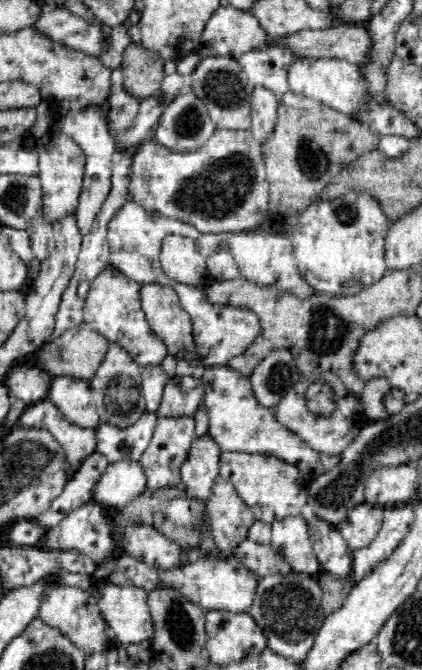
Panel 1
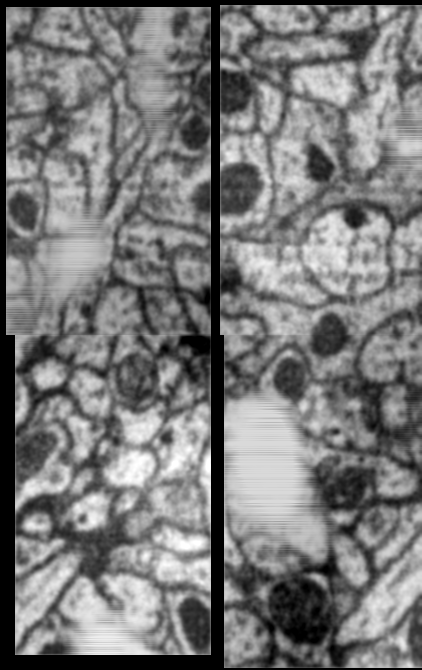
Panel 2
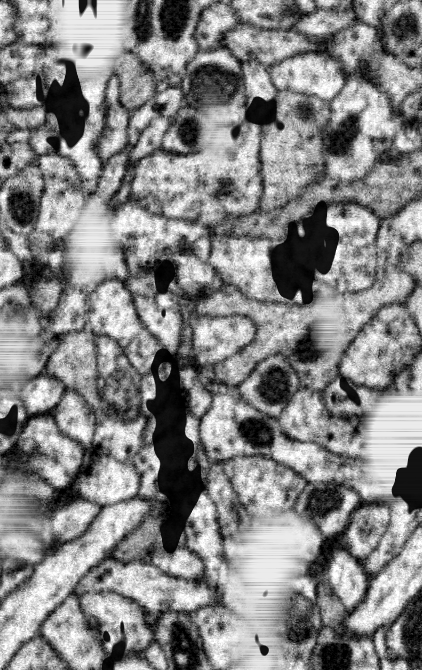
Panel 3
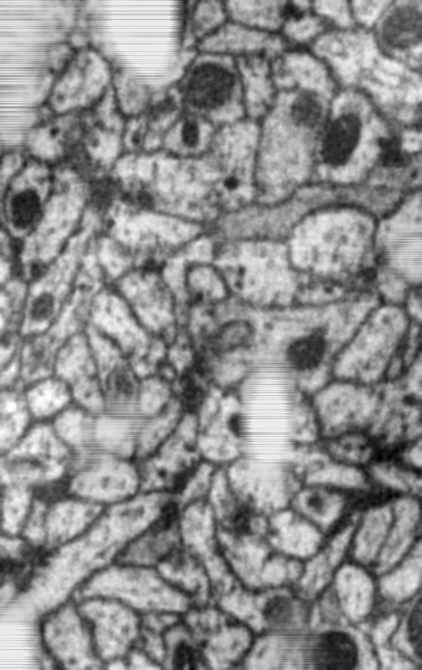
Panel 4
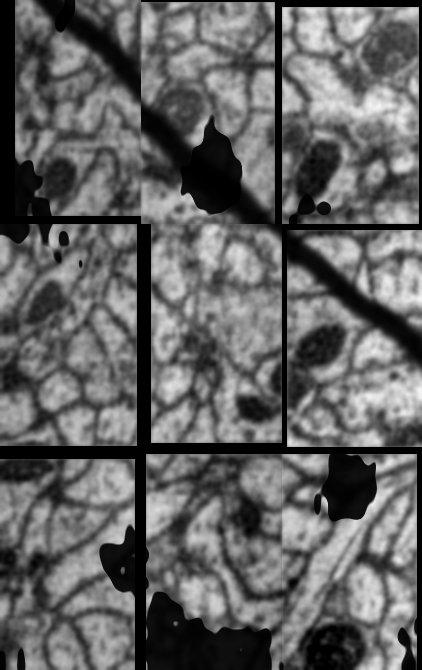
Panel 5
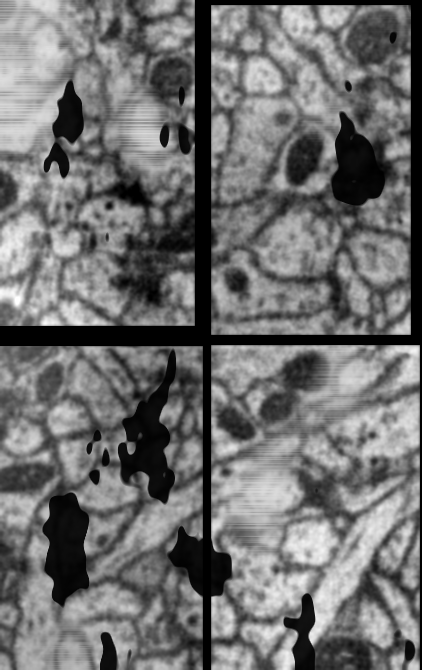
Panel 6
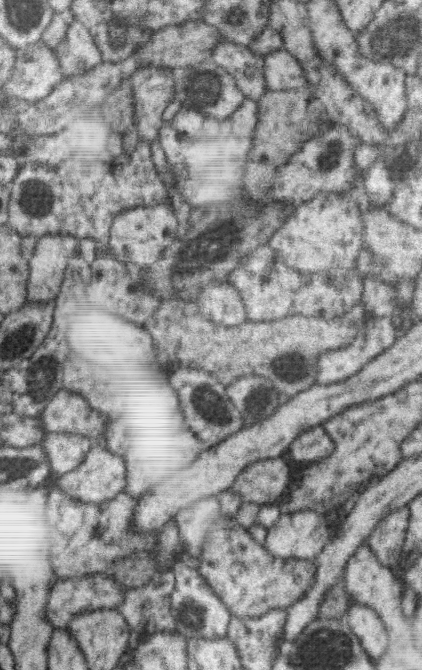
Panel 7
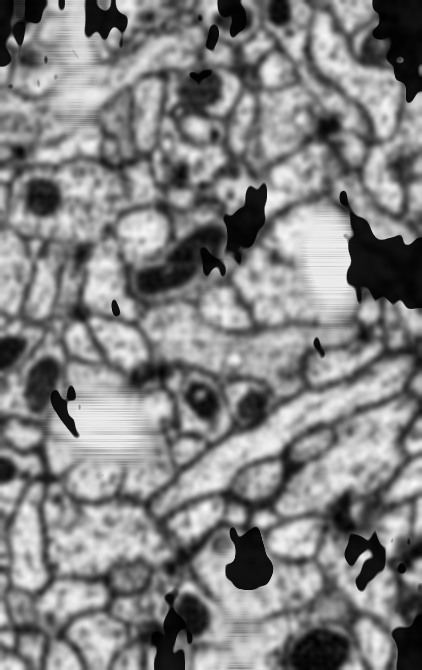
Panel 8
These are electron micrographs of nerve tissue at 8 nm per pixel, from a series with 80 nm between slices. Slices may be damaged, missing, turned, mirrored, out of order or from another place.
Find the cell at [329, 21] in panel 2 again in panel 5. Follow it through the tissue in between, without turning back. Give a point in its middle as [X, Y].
[268, 53]

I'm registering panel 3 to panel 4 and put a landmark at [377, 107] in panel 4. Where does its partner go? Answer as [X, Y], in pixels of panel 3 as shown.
[377, 107]

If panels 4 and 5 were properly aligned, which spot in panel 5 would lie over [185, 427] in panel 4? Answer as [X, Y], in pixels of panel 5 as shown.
[203, 414]

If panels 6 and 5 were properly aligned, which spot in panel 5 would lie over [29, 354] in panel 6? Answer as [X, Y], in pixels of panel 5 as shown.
[28, 330]

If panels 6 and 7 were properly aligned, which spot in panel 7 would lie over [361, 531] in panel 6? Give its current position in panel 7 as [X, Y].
[348, 521]

